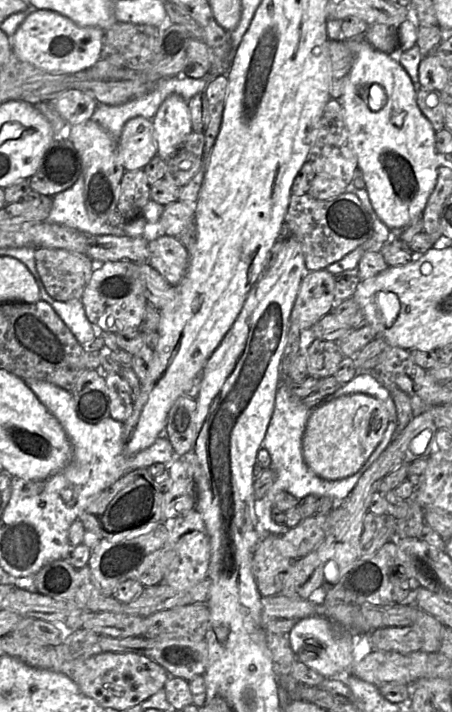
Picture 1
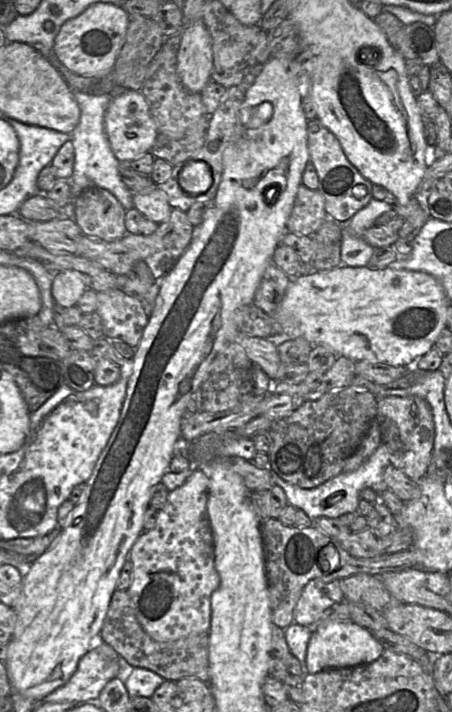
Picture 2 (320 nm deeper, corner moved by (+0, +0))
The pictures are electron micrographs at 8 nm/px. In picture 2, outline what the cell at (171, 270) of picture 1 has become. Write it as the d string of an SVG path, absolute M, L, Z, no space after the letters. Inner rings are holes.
M172 208L169 218L160 223L157 230L149 236L127 233L120 239L104 241L83 234L78 239L78 255L116 275L126 275L135 263L144 261L149 266L154 279L161 280L188 248L193 230L194 226L188 220L186 212Z

